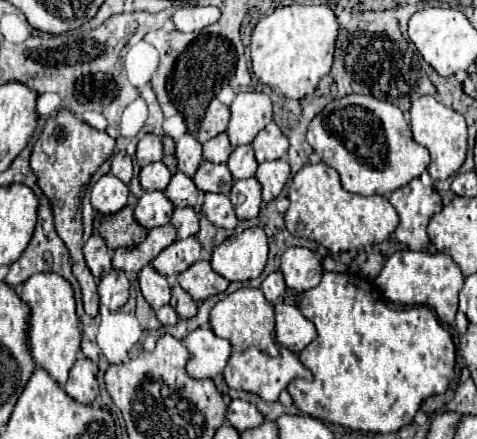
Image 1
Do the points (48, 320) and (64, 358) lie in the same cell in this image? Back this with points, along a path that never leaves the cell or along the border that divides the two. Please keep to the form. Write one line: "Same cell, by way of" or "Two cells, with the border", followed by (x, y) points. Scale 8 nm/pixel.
Same cell, by way of (62, 335), (58, 359)

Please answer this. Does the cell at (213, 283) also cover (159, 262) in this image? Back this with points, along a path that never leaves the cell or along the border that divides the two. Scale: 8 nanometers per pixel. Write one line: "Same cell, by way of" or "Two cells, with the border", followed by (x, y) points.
Two cells, with the border (177, 276), (180, 275), (180, 273), (186, 271), (186, 269), (189, 269), (194, 263), (196, 263), (196, 261), (201, 260)

